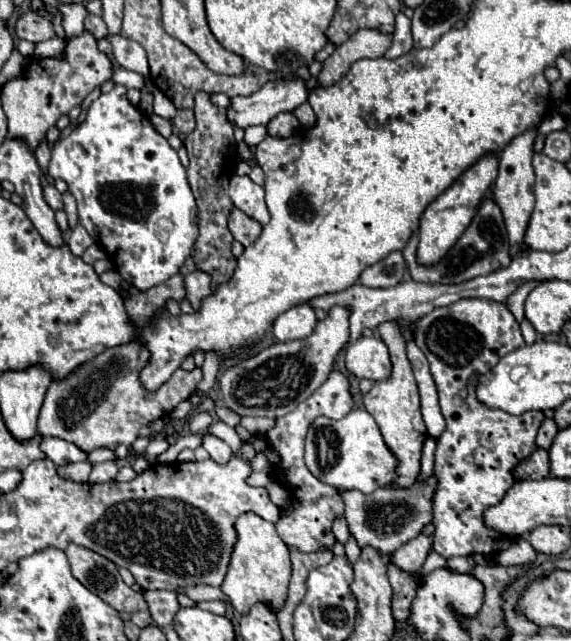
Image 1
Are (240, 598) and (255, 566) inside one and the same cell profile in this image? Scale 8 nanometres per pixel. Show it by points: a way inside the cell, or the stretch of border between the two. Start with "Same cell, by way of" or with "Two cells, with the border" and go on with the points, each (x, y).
Same cell, by way of (242, 582)

